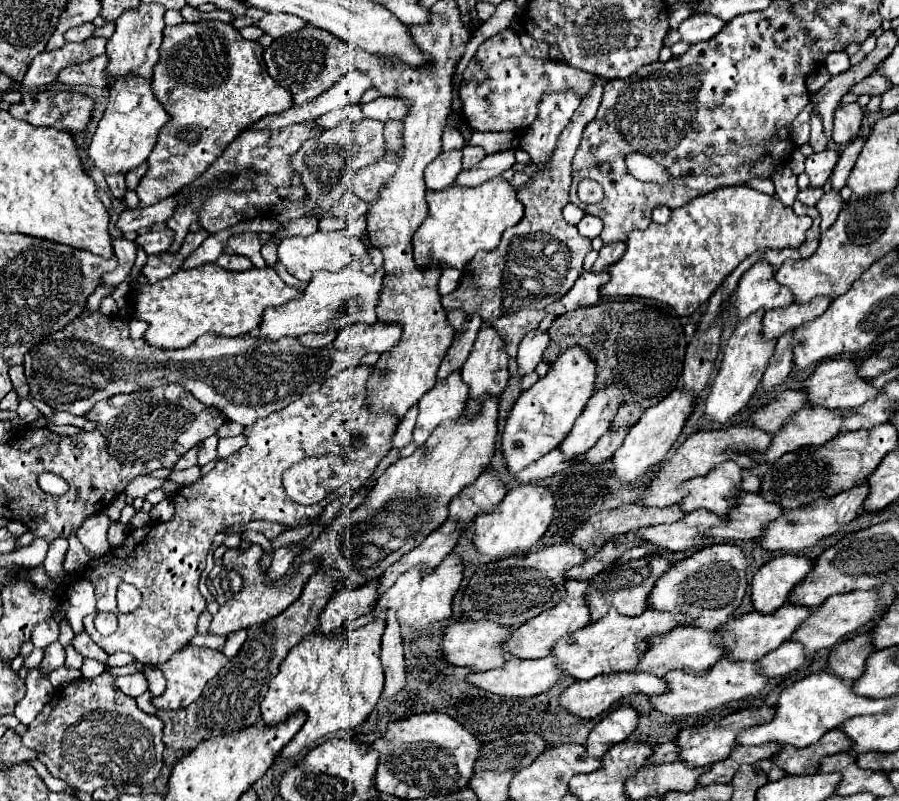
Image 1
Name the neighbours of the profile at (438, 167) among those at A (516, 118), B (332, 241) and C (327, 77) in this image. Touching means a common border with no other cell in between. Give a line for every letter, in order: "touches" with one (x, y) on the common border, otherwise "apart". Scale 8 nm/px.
A: apart
B: apart
C: apart

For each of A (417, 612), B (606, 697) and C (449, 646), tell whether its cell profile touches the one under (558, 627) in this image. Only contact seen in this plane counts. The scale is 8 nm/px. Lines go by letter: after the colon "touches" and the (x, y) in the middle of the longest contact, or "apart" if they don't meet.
A: apart
B: apart
C: touches (506, 641)

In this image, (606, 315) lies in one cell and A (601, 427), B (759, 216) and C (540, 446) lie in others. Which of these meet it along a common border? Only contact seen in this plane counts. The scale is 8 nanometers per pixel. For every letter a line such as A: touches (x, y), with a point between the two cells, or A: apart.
A: touches (618, 405)
B: touches (673, 310)
C: touches (587, 355)

